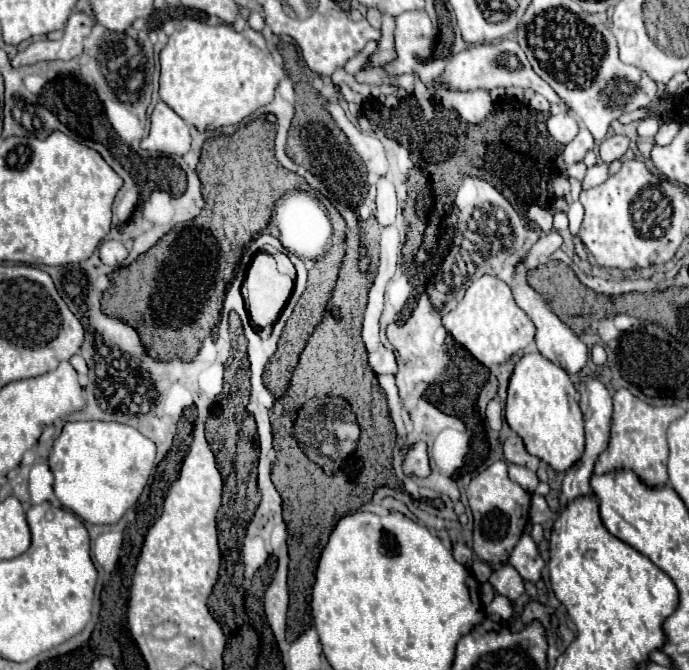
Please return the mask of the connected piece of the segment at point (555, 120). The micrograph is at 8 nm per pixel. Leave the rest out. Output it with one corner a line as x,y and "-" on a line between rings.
568,110
550,116
546,124
548,124
548,132
550,132
550,136
552,136
556,142
560,142
560,144
568,144
568,142
572,142
574,136
576,136
578,130
580,130
576,118
574,118
572,112
568,112

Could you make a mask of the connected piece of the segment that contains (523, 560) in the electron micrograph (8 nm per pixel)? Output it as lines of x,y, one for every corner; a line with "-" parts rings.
522,534
522,538
514,546
514,550
510,552
510,558
508,558
506,564
514,566
524,580
536,582
540,578
544,560
540,558
538,548
536,548
536,544
534,544
530,534

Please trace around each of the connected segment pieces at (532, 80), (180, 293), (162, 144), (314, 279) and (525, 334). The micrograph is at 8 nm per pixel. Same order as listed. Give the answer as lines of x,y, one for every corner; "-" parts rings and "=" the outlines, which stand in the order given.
502,40
496,44
476,44
470,46
462,52
458,52
456,56
452,56
448,60
448,68
444,70
444,74
438,78
440,84
448,84
452,90
458,92
468,92
468,90
494,90
494,88
512,88
512,86
520,86
520,88
530,88
538,94
544,94
544,98
550,104
564,104
556,92
544,82
540,80
540,76
536,76
536,72
532,72
532,66
528,64
528,58
524,56
522,48
518,46
518,42
514,40
=
264,114
260,118
254,118
246,126
238,128
232,136
220,134
216,138
208,138
202,148
202,158
196,168
200,182
202,182
202,196
206,200
206,208
184,228
182,224
170,230
164,238
158,240
156,246
152,246
148,252
138,256
136,262
132,262
126,268
120,268
112,274
112,290
104,292
102,308
108,316
122,316
132,314
134,326
140,332
140,338
150,344
152,356
158,360
192,360
204,338
210,336
214,326
218,324
222,300
226,294
226,288
234,276
234,268
238,258
242,256
244,246
258,236
268,220
274,202
286,194
288,190
306,190
314,192
306,180
302,180
298,174
286,170
274,156
274,136
276,136
276,124
266,120
=
164,102
156,104
152,112
152,128
148,138
142,140
142,148
159,155
184,156
190,150
190,128
188,124
=
330,206
328,218
332,220
332,226
334,226
334,242
332,242
332,248
328,250
328,254
326,254
324,258
316,260
314,266
308,270
308,286
306,286
306,292
302,294
302,298
298,300
298,304
296,304
292,316
288,318
288,322
286,322
286,326
284,326
284,332
282,332
282,336
280,336
280,342
278,342
278,350
276,350
276,354
272,356
272,360
270,360
270,364
268,364
266,372
264,372
264,382
266,382
268,390
270,390
276,398
284,396
284,392
286,392
286,388
288,388
288,382
290,382
290,378
292,378
292,370
296,368
298,358
300,358
300,354
302,354
302,350
304,350
304,346
306,346
306,342
308,342
312,330
314,330
314,328
318,326
318,322
322,320
322,312
324,312
324,308
326,308
326,304
328,304
328,300
330,300
330,296
332,296
332,288
334,288
336,278
338,278
340,262
342,262
342,258
344,258
344,228
346,228
344,218
340,216
338,210
334,210
334,206
=
496,276
476,278
458,306
442,316
442,322
452,338
484,366
510,360
510,356
520,352
524,346
530,346
536,334
536,326
532,324
530,316
514,302
510,286

